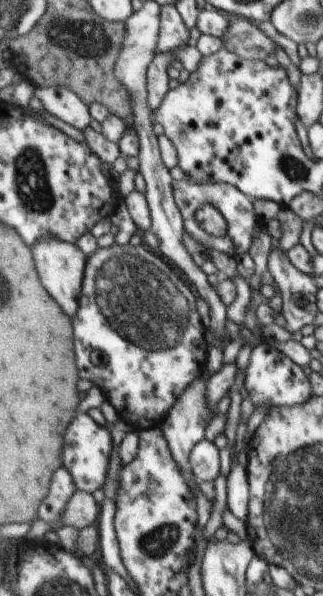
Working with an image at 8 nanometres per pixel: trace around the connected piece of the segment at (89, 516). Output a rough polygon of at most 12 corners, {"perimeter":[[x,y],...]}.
{"perimeter":[[77,490],[60,521],[78,530],[96,525],[100,507]]}

